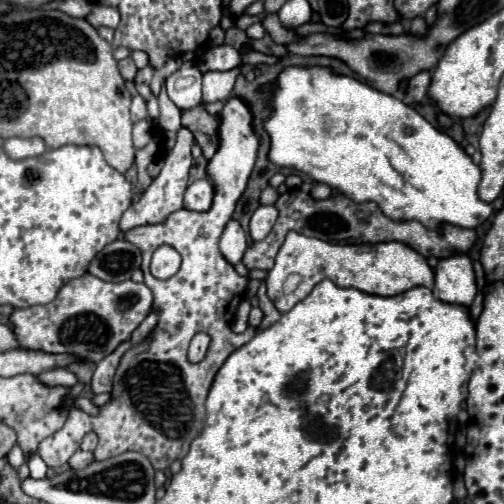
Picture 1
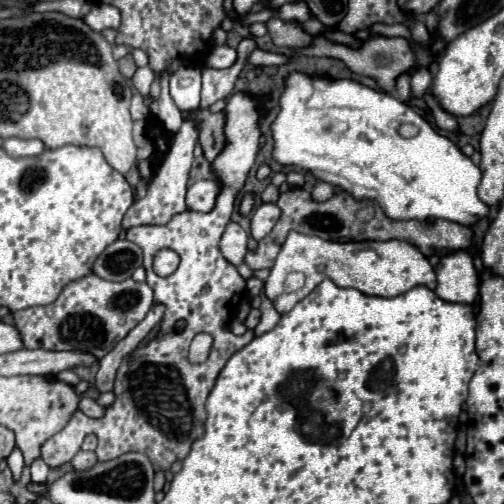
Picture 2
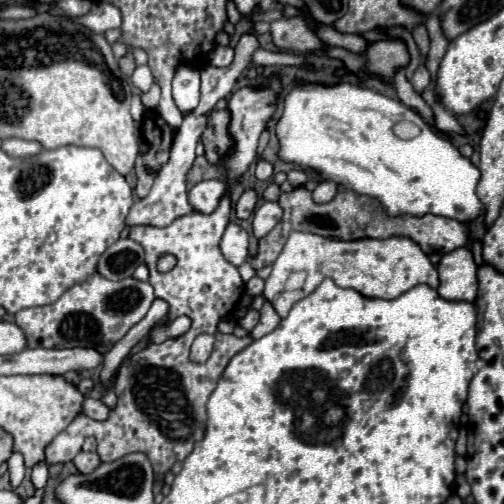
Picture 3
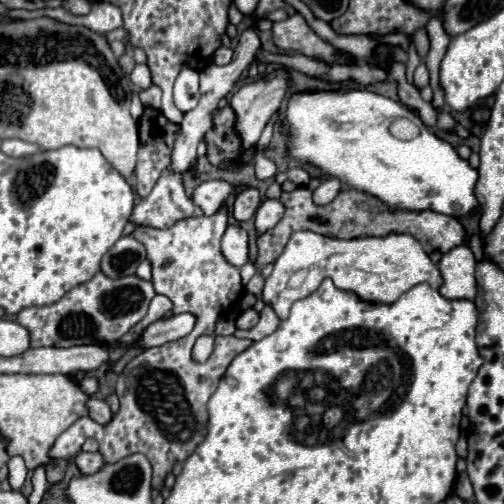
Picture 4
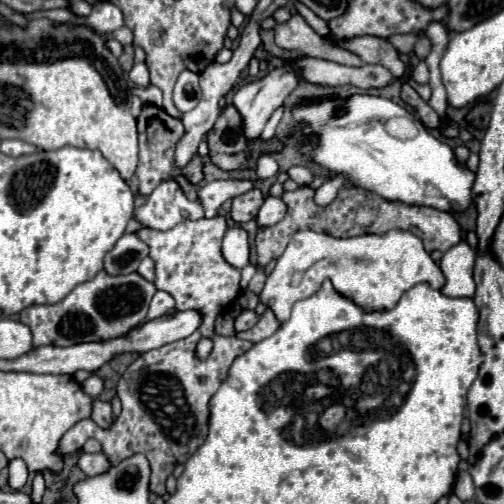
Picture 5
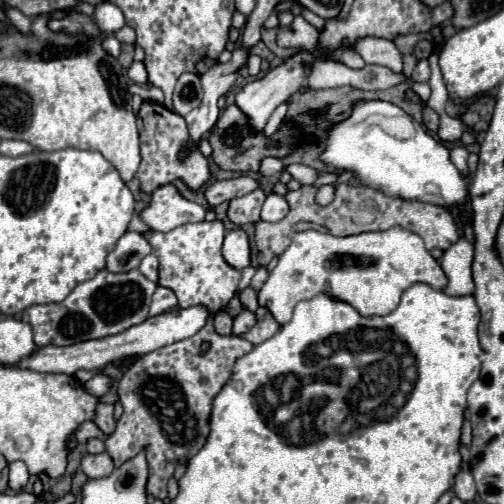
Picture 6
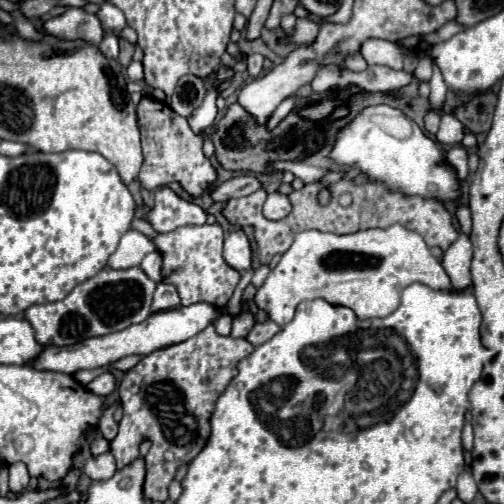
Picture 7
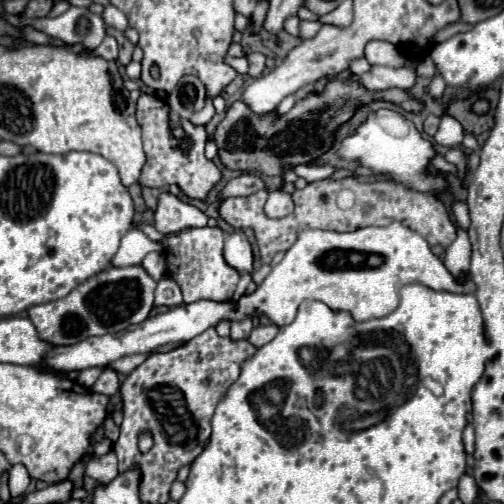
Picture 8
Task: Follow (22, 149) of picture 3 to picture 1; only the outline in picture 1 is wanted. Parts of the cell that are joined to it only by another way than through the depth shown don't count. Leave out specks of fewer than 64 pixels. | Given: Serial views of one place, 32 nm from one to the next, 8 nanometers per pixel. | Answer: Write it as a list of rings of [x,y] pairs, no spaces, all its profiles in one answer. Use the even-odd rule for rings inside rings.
[[[8,138],[8,140],[4,140],[4,152],[14,160],[40,156],[44,150],[46,150],[46,144],[40,138]]]

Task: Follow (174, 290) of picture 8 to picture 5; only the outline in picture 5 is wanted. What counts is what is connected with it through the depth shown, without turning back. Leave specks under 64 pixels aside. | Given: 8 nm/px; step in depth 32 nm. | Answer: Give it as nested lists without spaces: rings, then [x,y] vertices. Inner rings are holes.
[[[156,292],[150,302],[150,312],[148,312],[146,320],[164,316],[166,312],[172,312],[174,308],[176,308],[176,300],[172,300],[172,296],[168,296],[168,292]]]

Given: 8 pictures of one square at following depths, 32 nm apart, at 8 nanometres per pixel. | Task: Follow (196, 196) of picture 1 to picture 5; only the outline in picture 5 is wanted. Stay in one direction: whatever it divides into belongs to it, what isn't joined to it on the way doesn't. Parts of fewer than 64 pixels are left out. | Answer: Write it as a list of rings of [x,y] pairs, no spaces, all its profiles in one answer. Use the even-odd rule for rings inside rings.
[[[216,180],[202,184],[198,188],[198,200],[206,212],[206,218],[213,218],[222,202],[242,196],[252,188],[254,188],[252,180]]]

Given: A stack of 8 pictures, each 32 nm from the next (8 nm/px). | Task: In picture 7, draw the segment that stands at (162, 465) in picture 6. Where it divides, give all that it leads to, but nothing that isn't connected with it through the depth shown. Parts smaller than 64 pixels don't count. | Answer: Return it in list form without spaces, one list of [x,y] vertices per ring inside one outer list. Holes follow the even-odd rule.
[[[208,326],[204,332],[194,338],[156,350],[130,372],[118,386],[122,408],[126,410],[118,428],[118,436],[110,442],[110,452],[116,458],[118,468],[130,464],[140,456],[140,440],[152,440],[150,452],[144,456],[146,462],[146,480],[144,480],[144,498],[146,500],[168,500],[168,484],[174,480],[174,474],[180,464],[194,460],[204,448],[210,436],[210,416],[212,408],[236,376],[236,364],[252,352],[248,340],[236,340],[232,336],[218,336],[214,326]]]

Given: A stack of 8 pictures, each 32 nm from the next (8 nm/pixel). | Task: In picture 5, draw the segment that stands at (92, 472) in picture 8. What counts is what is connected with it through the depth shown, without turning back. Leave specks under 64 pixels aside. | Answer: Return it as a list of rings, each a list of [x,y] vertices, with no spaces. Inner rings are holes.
[[[100,452],[100,454],[82,454],[78,460],[80,470],[86,476],[100,476],[100,472],[108,472],[108,468],[112,468],[110,460]]]

